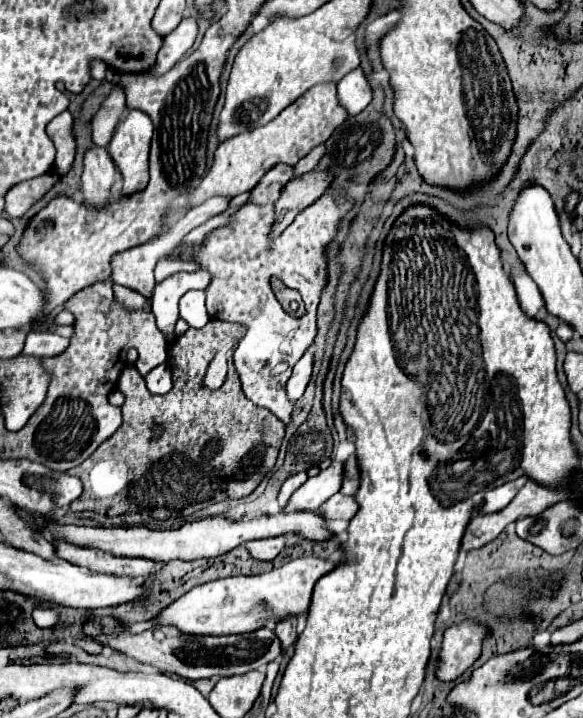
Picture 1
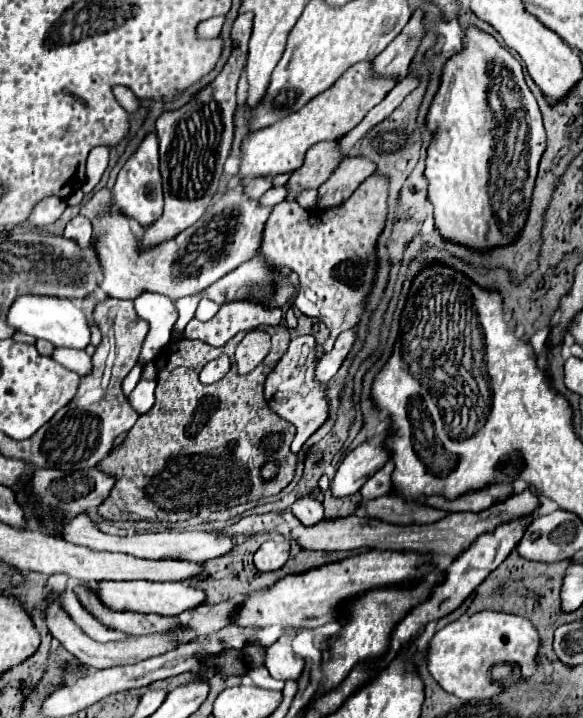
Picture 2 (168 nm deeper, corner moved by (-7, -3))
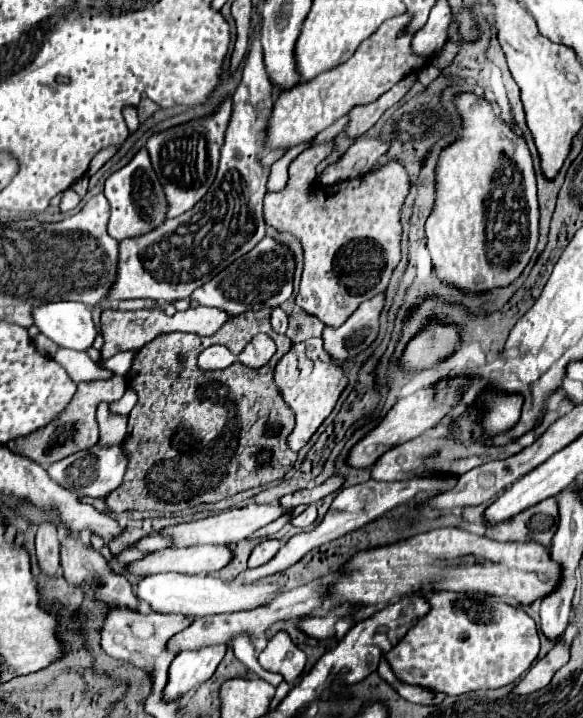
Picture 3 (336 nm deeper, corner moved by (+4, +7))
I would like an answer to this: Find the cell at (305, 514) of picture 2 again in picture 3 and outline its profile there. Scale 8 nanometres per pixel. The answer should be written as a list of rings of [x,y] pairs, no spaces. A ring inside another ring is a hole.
[[[309,506],[309,508],[303,510],[297,518],[293,518],[291,524],[293,524],[295,528],[309,528],[315,520],[317,520],[317,508],[315,508],[315,506]]]

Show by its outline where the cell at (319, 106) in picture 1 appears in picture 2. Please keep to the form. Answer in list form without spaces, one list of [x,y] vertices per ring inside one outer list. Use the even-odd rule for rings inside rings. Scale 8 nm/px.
[[[360,62],[352,68],[348,68],[340,80],[334,82],[330,90],[324,90],[324,94],[318,94],[302,106],[300,110],[288,114],[288,118],[282,118],[280,122],[250,132],[240,146],[242,152],[242,164],[238,170],[238,178],[266,178],[276,174],[288,174],[302,166],[304,154],[310,146],[322,140],[340,140],[348,130],[352,130],[370,108],[374,108],[382,98],[388,94],[388,90],[394,88],[392,78],[378,78],[370,74],[370,62]]]

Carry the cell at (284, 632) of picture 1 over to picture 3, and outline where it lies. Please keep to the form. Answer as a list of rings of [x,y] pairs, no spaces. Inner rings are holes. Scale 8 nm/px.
[[[279,632],[259,654],[259,664],[269,672],[281,674],[287,684],[295,686],[305,670],[305,654],[291,642],[285,632]]]

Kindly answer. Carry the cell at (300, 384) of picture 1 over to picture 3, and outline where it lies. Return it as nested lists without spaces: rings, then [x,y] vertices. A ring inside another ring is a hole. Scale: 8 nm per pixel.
[[[377,294],[375,298],[363,302],[349,320],[339,328],[325,328],[323,340],[325,350],[337,360],[343,362],[367,350],[377,334],[379,334],[379,316],[385,306],[385,294]]]

